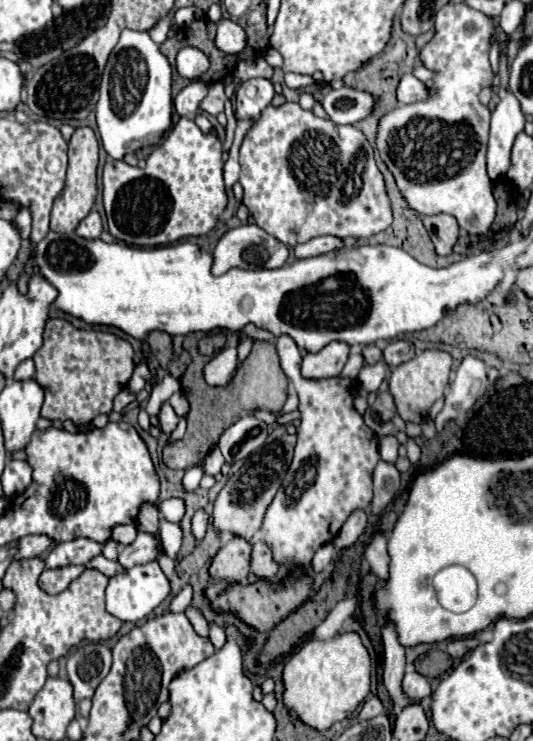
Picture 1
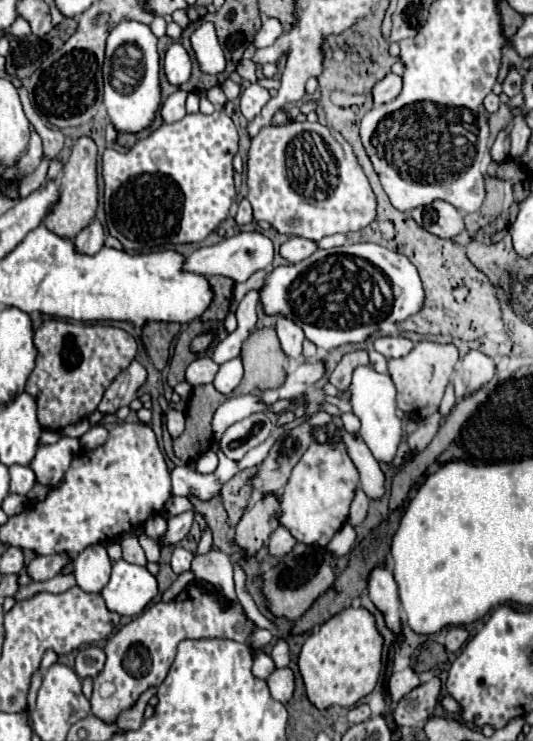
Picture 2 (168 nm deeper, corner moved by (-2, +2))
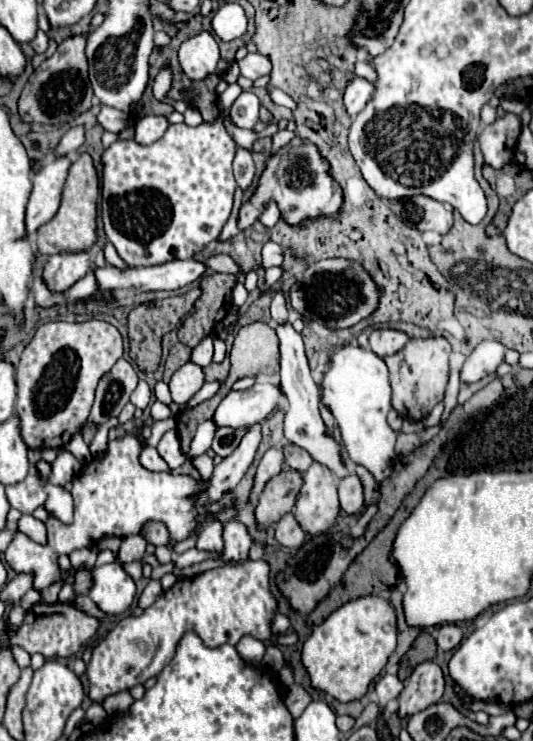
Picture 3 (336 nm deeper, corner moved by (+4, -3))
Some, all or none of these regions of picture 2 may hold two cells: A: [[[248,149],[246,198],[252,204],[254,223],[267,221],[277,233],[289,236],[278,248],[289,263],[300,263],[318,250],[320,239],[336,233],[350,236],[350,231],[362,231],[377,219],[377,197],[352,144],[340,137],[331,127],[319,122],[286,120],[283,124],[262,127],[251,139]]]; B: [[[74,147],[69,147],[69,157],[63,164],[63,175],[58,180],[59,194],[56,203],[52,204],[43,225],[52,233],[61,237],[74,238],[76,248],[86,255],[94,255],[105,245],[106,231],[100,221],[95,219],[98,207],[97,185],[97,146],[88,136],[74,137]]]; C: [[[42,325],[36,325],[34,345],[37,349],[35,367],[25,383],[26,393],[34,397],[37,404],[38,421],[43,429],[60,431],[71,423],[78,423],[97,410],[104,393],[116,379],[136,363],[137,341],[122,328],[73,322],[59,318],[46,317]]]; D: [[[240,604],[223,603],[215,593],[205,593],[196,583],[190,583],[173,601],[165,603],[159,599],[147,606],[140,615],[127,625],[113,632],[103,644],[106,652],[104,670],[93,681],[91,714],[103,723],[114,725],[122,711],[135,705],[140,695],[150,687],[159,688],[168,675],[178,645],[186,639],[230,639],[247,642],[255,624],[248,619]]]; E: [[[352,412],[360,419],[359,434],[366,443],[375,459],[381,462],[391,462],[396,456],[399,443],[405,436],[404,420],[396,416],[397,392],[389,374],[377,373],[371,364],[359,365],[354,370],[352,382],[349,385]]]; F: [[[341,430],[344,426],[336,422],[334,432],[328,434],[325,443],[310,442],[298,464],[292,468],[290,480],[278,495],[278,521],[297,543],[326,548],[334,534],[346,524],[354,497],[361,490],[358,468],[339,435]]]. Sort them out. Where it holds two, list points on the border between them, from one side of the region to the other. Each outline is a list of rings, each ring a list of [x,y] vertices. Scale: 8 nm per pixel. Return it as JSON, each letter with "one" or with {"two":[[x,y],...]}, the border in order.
{"A":{"two":[[289,236],[302,236],[317,242]]},"B":{"two":[[94,218],[83,228],[74,238]]},"C":"one","D":"one","E":"one","F":"one"}

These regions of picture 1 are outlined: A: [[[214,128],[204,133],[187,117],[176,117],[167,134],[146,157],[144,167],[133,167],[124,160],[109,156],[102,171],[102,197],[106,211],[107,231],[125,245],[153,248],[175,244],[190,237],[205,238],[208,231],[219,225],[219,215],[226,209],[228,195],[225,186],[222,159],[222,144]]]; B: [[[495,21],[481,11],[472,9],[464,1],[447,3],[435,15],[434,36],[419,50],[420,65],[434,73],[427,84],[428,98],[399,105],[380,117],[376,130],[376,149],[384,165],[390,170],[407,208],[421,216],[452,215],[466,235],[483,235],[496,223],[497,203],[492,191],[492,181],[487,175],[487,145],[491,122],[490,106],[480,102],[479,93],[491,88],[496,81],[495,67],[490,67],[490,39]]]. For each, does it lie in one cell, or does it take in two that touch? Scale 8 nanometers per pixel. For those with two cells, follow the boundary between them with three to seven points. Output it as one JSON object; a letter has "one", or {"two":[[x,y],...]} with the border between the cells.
{"A":"one","B":"one"}

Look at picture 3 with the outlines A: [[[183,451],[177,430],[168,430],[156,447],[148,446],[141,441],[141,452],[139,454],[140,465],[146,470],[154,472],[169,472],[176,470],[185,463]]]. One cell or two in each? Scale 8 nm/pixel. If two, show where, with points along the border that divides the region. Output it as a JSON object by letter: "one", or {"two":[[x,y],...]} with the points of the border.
{"A":{"two":[[155,447],[158,455],[170,470]]}}

